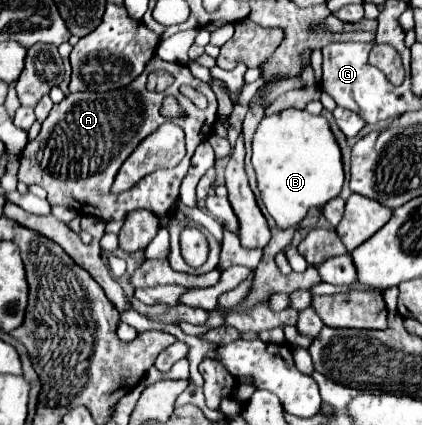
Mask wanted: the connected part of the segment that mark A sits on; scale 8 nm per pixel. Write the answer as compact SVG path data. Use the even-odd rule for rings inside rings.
M154 56L144 72L132 80L128 86L110 90L110 92L76 92L68 94L60 104L56 104L50 112L50 116L44 120L40 136L30 142L24 150L24 156L20 160L20 172L18 180L24 184L38 184L48 192L48 200L52 204L68 206L78 212L84 210L88 216L102 218L106 222L112 220L122 220L128 212L138 210L138 208L148 208L158 216L166 216L172 208L172 204L178 198L178 188L182 178L186 176L190 168L190 158L196 150L196 146L208 138L208 134L214 128L216 112L218 112L218 102L216 96L214 100L208 100L206 110L198 110L186 96L180 94L180 86L188 84L192 88L200 88L202 82L192 76L188 66L182 64L170 64ZM152 70L170 70L174 76L174 84L166 92L150 92L146 88L146 76ZM166 94L172 94L180 100L180 104L186 110L186 118L164 118L160 114L160 104ZM164 122L176 122L184 130L186 141L186 154L174 170L156 170L146 175L132 190L124 194L112 194L110 186L114 182L114 176L126 156L140 144L146 136L156 132L156 128Z

